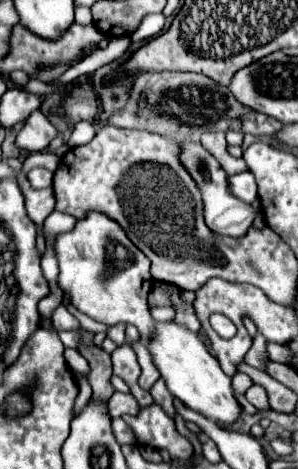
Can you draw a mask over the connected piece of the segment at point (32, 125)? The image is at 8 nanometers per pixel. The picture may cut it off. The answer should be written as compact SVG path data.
M38 108L24 122L24 128L16 136L16 144L18 144L18 148L28 150L28 152L42 152L48 148L50 140L56 134L58 134L58 130L52 126L52 122Z

